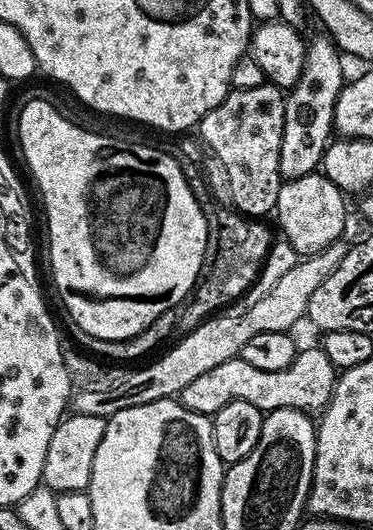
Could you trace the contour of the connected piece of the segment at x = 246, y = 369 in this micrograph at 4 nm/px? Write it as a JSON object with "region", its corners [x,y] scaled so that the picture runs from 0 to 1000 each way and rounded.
{"region":[[[861,655],[812,657],[788,681],[751,700],[697,700],[697,692],[654,685],[641,670],[515,715],[515,723],[477,742],[472,755],[504,768],[504,775],[555,783],[590,775],[590,768],[611,768],[611,760],[625,757],[676,760],[705,781],[740,775],[743,770],[791,770],[828,783],[853,783],[885,758],[898,717],[901,694]]]}

